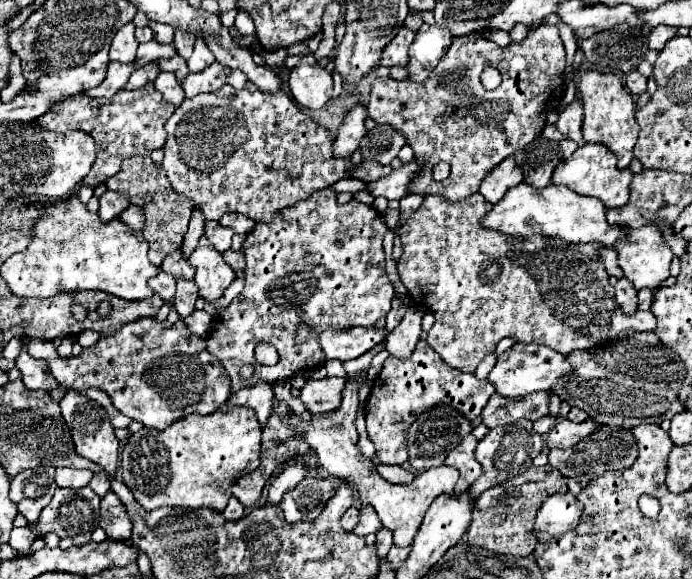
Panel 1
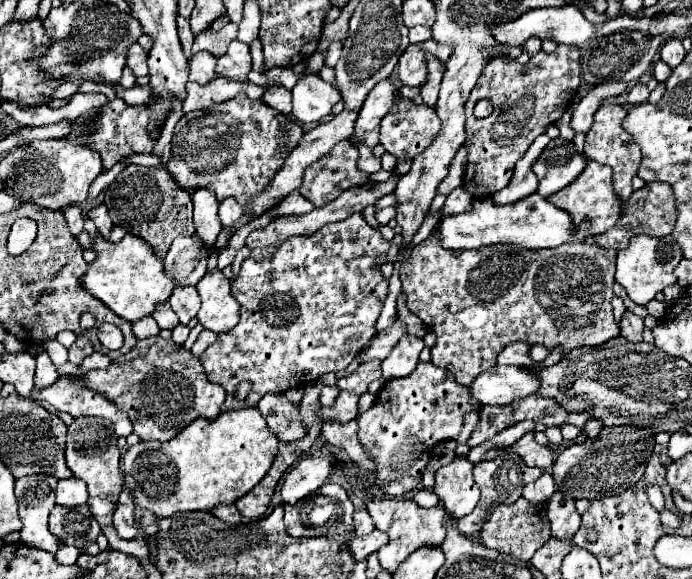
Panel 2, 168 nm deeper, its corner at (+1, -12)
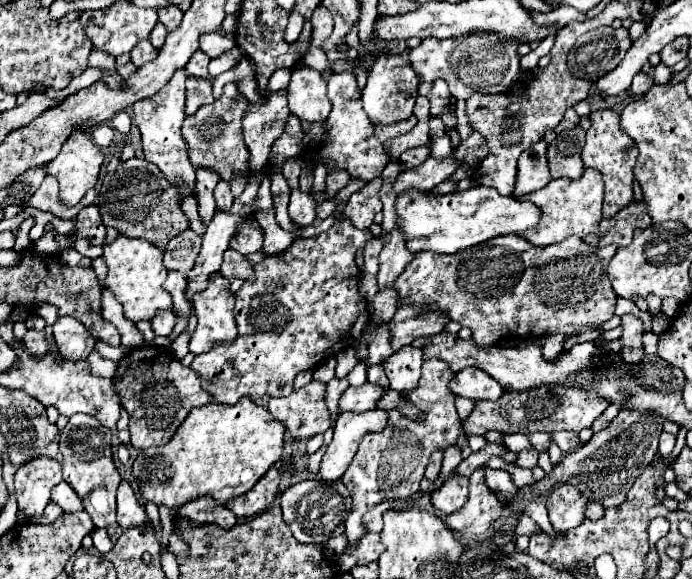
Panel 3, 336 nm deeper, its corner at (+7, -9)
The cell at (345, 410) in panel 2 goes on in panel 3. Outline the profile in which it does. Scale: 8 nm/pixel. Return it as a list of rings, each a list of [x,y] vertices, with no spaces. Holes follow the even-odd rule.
[[[364,383],[360,387],[348,387],[340,397],[340,411],[364,413],[368,409],[376,409],[376,401],[384,395],[384,389]]]

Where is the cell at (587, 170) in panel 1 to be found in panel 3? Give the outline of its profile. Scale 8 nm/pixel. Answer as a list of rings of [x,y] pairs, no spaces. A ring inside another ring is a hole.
[[[584,169],[584,175],[580,179],[552,179],[548,185],[544,185],[538,191],[532,191],[520,199],[532,201],[542,209],[542,219],[536,229],[524,233],[522,237],[530,241],[532,245],[546,247],[552,243],[560,243],[568,235],[586,237],[590,233],[600,233],[600,219],[602,219],[602,195],[604,195],[604,181],[596,169]]]

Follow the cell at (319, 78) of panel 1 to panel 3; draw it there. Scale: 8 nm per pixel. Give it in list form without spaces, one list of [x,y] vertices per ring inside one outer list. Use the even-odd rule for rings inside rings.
[[[302,67],[292,73],[288,85],[288,107],[300,121],[326,121],[330,101],[326,97],[326,83],[318,71]]]

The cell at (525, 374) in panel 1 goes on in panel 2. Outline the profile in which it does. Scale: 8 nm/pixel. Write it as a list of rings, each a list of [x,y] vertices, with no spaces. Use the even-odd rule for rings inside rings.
[[[494,366],[476,376],[470,384],[470,394],[480,404],[506,406],[518,398],[526,398],[538,392],[538,376],[526,368]]]

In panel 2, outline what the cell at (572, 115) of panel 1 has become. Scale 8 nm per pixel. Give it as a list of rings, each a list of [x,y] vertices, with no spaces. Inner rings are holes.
[[[614,82],[614,84],[598,84],[594,86],[582,100],[580,104],[574,108],[572,112],[572,122],[570,126],[576,132],[588,132],[592,126],[592,118],[596,114],[596,110],[600,108],[602,100],[612,98],[612,96],[620,96],[626,92],[626,82]]]

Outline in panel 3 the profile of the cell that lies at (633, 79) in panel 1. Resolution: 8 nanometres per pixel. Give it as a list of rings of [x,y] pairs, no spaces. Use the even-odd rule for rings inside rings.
[[[638,73],[638,75],[634,77],[634,81],[632,81],[630,91],[632,91],[634,95],[642,97],[642,95],[644,95],[644,93],[650,89],[650,85],[652,85],[652,79],[650,79],[650,77],[646,77],[644,73]]]

